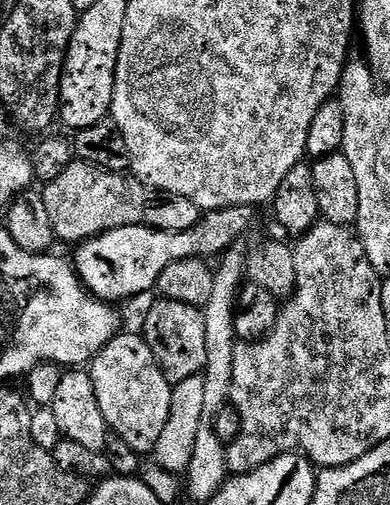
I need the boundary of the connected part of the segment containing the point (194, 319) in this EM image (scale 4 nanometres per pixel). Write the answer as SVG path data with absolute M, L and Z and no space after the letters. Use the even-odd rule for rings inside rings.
M160 299L148 311L144 319L142 338L150 345L156 364L175 385L187 378L194 378L203 372L206 361L206 325L203 324L204 312L200 307L192 307L182 301Z

